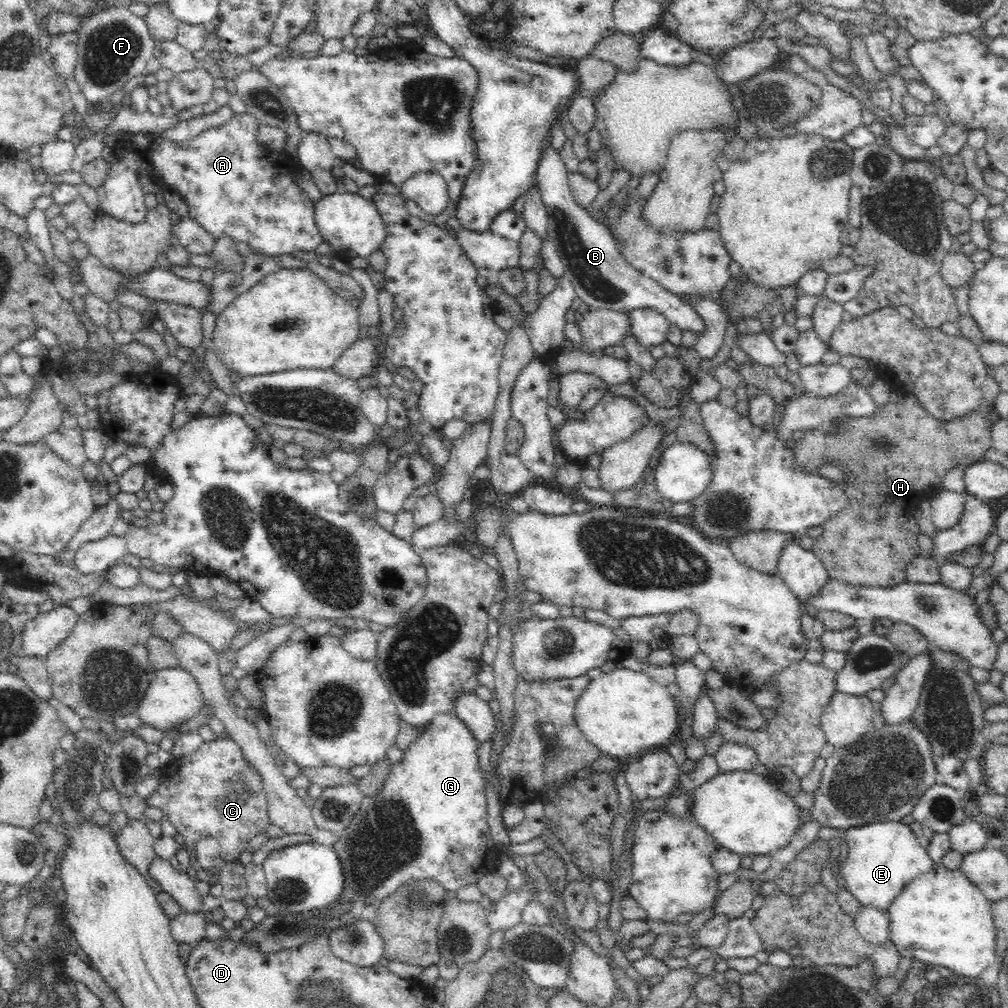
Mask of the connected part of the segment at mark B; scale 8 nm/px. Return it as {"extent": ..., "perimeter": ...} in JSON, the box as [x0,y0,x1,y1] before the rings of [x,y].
{"extent":[536,144,704,335],"perimeter":[[[551,144],[548,145],[537,166],[536,186],[547,211],[548,237],[554,243],[561,260],[563,276],[573,282],[577,297],[586,302],[590,309],[628,312],[636,308],[651,308],[663,314],[682,331],[694,330],[697,335],[704,332],[704,321],[700,315],[678,295],[662,288],[653,278],[630,266],[608,227],[591,218],[586,209],[578,206],[568,186],[568,173],[561,153]]]}

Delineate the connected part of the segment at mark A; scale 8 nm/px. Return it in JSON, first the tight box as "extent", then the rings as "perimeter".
{"extent":[97,112,323,256],"perimeter":[[[246,112],[236,113],[217,128],[201,132],[182,144],[170,143],[158,133],[127,133],[114,146],[116,164],[109,169],[106,180],[97,188],[100,209],[110,217],[126,222],[142,222],[147,214],[144,194],[138,174],[147,174],[164,189],[178,192],[188,206],[189,218],[192,218],[215,239],[227,236],[238,242],[246,242],[258,255],[275,256],[291,254],[294,250],[310,252],[323,240],[314,217],[315,200],[296,184],[303,169],[294,164],[284,151],[278,153],[258,141],[260,122]]]}

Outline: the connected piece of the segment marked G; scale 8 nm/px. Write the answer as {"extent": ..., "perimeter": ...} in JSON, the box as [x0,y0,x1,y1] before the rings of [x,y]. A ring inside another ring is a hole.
{"extent":[239,712,500,956],"perimeter":[[[444,712],[434,716],[429,724],[421,730],[417,741],[404,751],[403,760],[392,765],[391,773],[384,783],[384,786],[378,791],[378,794],[376,794],[376,796],[370,795],[363,797],[361,807],[354,815],[352,822],[350,822],[342,832],[337,834],[338,840],[334,844],[333,849],[336,851],[338,859],[340,859],[342,874],[344,874],[344,890],[342,890],[342,894],[340,894],[339,898],[332,905],[324,906],[322,909],[315,909],[306,913],[298,913],[298,915],[278,914],[276,916],[266,916],[260,923],[255,924],[250,931],[246,931],[239,942],[243,944],[256,944],[258,951],[265,956],[278,954],[282,952],[282,950],[294,950],[294,948],[304,946],[304,944],[308,944],[308,942],[314,942],[318,936],[327,936],[327,938],[329,938],[329,936],[334,933],[334,929],[327,929],[321,923],[333,918],[331,913],[335,910],[337,905],[342,904],[342,900],[344,900],[344,902],[352,902],[352,904],[377,906],[386,900],[386,896],[394,894],[396,890],[402,889],[407,885],[414,885],[414,882],[418,883],[424,880],[434,879],[434,881],[440,883],[446,891],[457,891],[469,885],[477,885],[478,880],[484,875],[494,873],[500,856],[500,849],[498,844],[492,840],[490,827],[488,826],[486,794],[484,793],[484,775],[482,775],[482,771],[480,771],[478,754],[476,753],[478,744],[479,741],[470,732],[470,729],[466,728],[466,725],[464,725],[456,715]]]}

